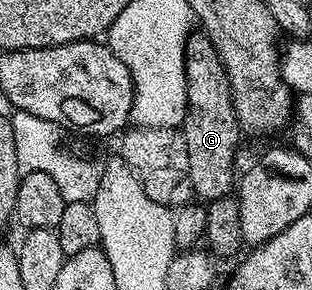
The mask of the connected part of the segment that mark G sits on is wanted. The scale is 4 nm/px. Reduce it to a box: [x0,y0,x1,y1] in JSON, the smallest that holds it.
[182,31,242,203]

